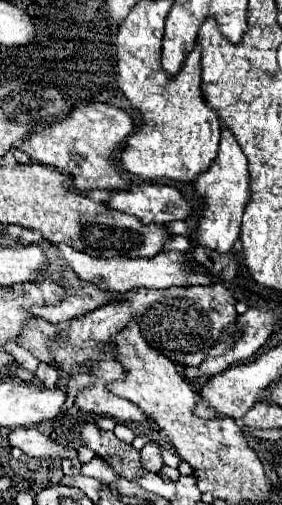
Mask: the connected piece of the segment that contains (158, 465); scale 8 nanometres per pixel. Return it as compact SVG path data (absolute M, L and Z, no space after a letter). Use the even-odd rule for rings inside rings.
M149 442L141 448L141 462L145 464L147 470L151 472L159 472L163 468L163 450L167 446L159 444L159 442Z

